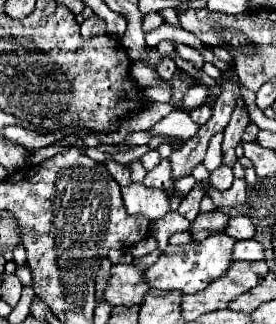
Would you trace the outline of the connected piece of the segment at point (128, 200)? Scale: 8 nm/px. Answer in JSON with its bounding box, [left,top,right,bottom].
[121,183,169,219]

